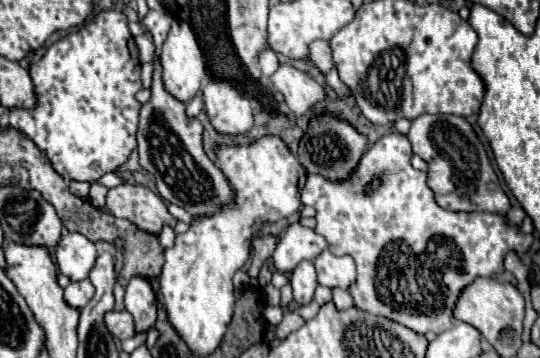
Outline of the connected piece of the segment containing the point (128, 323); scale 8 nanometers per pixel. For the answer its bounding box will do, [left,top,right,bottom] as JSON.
[104,311,134,339]

